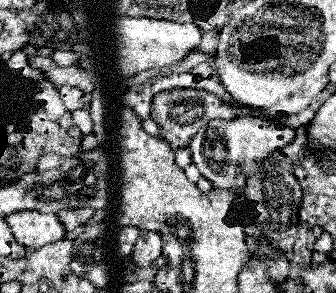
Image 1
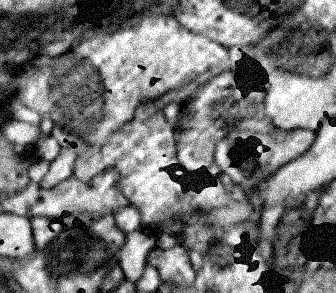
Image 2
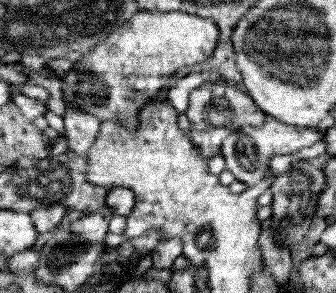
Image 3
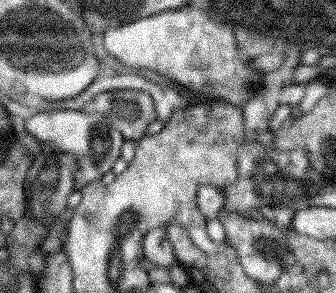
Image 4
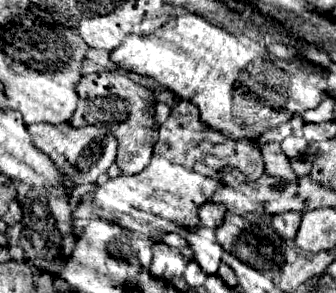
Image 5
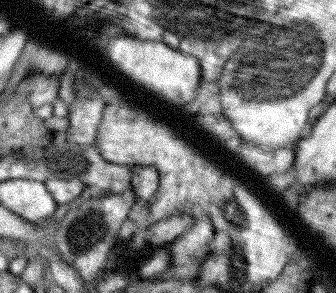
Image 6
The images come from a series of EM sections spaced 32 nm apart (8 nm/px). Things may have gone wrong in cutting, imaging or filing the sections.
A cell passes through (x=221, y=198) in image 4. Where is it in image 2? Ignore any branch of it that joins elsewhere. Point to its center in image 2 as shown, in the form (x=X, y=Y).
(x=128, y=221)

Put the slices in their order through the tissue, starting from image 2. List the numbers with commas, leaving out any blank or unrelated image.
2, 5, 6, 3, 1, 4

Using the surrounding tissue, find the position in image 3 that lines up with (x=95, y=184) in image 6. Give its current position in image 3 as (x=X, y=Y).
(x=74, y=208)

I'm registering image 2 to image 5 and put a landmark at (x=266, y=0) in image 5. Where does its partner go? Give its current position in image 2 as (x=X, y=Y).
(x=69, y=0)

